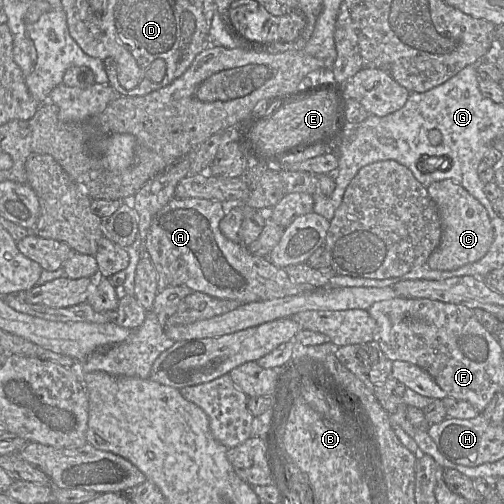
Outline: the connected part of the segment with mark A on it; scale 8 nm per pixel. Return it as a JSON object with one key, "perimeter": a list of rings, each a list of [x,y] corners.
{"perimeter":[[[174,197],[155,214],[143,250],[156,270],[158,292],[167,286],[186,285],[192,291],[246,304],[317,289],[293,282],[284,268],[251,254],[242,242],[227,239],[219,229],[226,209],[227,205],[215,200]]]}

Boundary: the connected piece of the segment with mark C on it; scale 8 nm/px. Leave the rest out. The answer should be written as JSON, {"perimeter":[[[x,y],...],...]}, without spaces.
{"perimeter":[[[450,179],[432,183],[427,191],[439,211],[442,225],[441,242],[429,256],[428,267],[451,271],[484,257],[494,240],[494,229],[484,206]]]}

